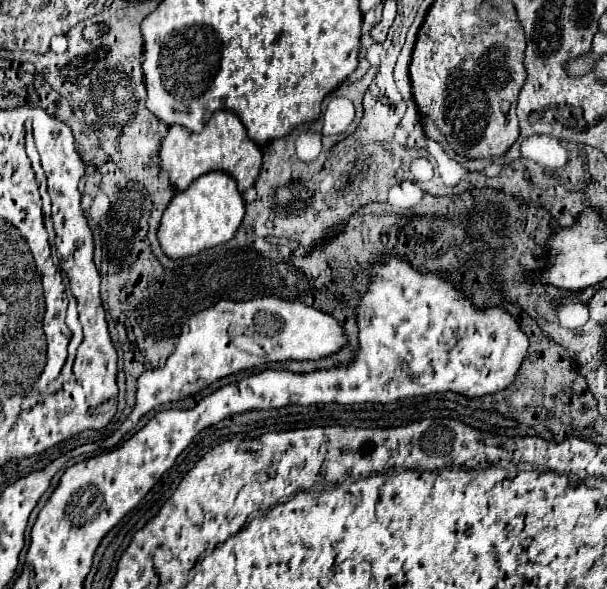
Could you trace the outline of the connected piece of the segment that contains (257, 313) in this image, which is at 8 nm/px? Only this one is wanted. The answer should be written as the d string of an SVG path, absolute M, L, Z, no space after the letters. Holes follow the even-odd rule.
M256 297L248 301L222 299L186 321L178 345L164 367L150 369L140 375L136 407L110 437L110 449L118 445L118 441L140 421L140 417L160 403L180 399L182 393L192 395L226 375L254 369L264 363L288 359L318 361L338 353L346 343L346 333L336 317L300 301L286 301L280 297ZM270 317L280 319L280 323L276 325Z

